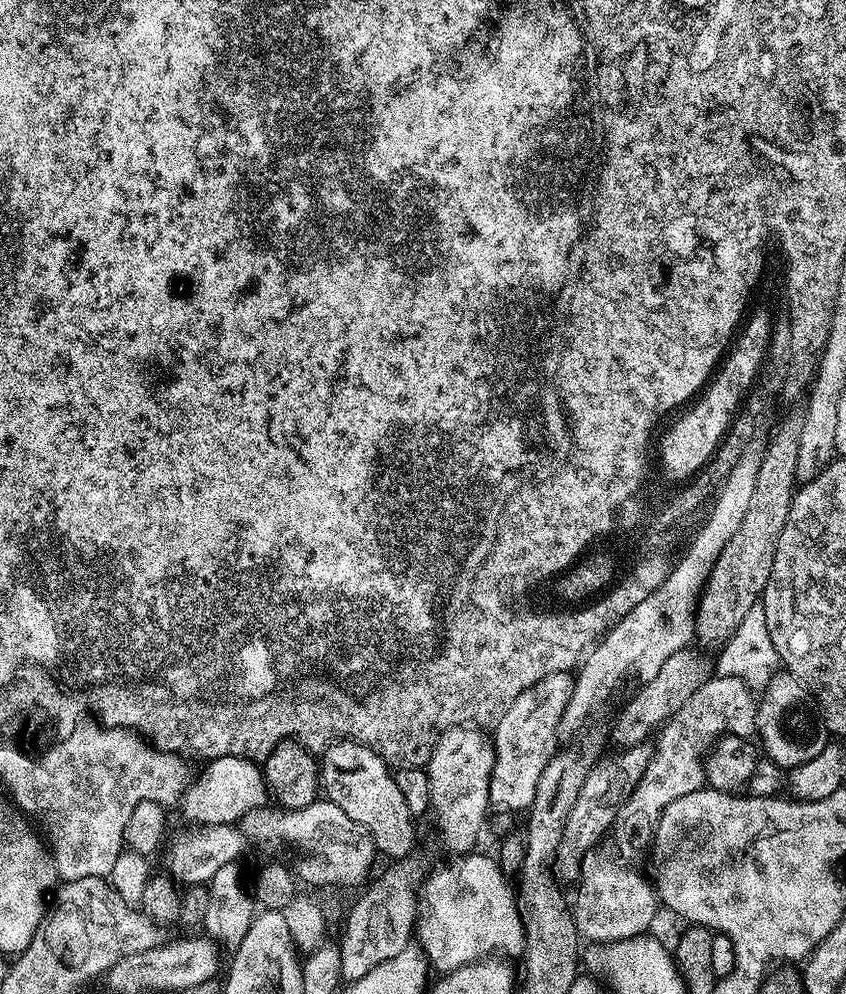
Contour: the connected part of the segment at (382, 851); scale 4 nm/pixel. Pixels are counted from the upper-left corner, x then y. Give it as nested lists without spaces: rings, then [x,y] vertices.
[[[337,740],[325,748],[322,753],[322,763],[319,765],[319,783],[322,792],[327,799],[331,800],[339,810],[342,810],[346,818],[353,820],[358,828],[369,833],[375,844],[375,851],[382,857],[388,856],[393,861],[403,860],[413,855],[412,847],[416,844],[416,828],[413,814],[407,809],[406,799],[398,788],[395,775],[390,771],[380,753],[369,748],[366,744],[358,744],[355,740]]]

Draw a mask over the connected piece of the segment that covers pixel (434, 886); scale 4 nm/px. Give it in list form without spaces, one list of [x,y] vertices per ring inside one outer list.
[[[463,853],[442,868],[433,873],[431,871],[418,891],[417,917],[424,920],[424,937],[419,940],[428,940],[428,944],[444,944],[444,952],[448,952],[448,973],[452,972],[452,964],[461,968],[464,965],[479,963],[495,955],[496,950],[519,955],[524,945],[516,911],[515,889],[506,881],[509,879],[505,878],[500,863],[493,855],[478,853]]]

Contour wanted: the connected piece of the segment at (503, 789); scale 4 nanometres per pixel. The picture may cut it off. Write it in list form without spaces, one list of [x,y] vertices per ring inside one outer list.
[[[567,672],[542,678],[530,686],[506,710],[506,714],[495,721],[494,747],[496,761],[490,770],[490,794],[488,802],[493,813],[520,812],[529,809],[538,790],[538,780],[552,758],[549,753],[553,744],[553,724],[562,718],[566,702],[570,702],[573,677]]]

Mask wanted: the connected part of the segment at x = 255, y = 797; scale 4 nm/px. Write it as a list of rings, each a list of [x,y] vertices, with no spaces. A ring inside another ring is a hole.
[[[224,755],[222,758],[214,759],[209,761],[205,766],[204,770],[201,772],[200,776],[196,779],[196,777],[189,783],[189,788],[184,793],[184,797],[180,803],[180,810],[182,810],[183,816],[190,822],[194,822],[196,826],[216,826],[222,824],[231,824],[235,825],[239,823],[240,819],[243,818],[246,814],[250,812],[251,809],[261,808],[266,804],[266,800],[269,801],[270,792],[266,785],[266,779],[264,779],[264,773],[261,770],[261,767],[253,760],[244,759],[241,756],[234,755]]]

